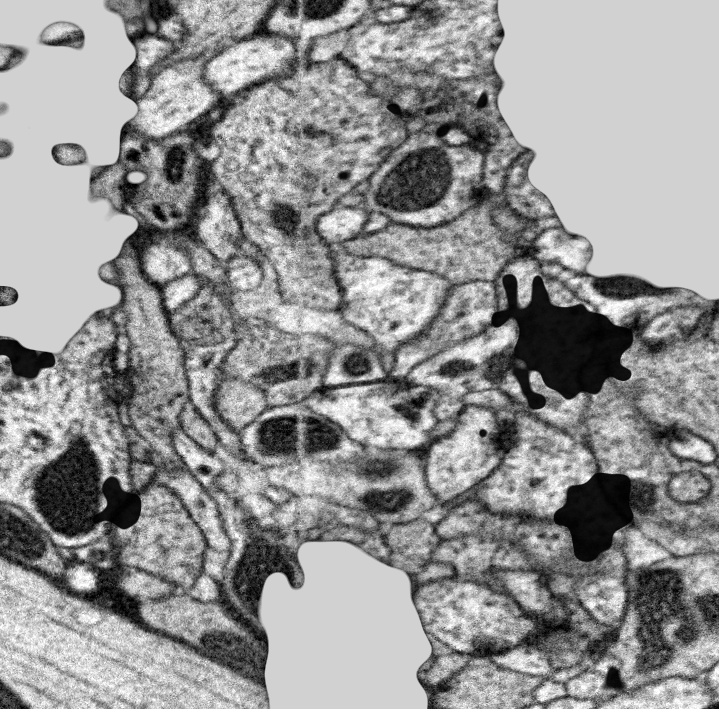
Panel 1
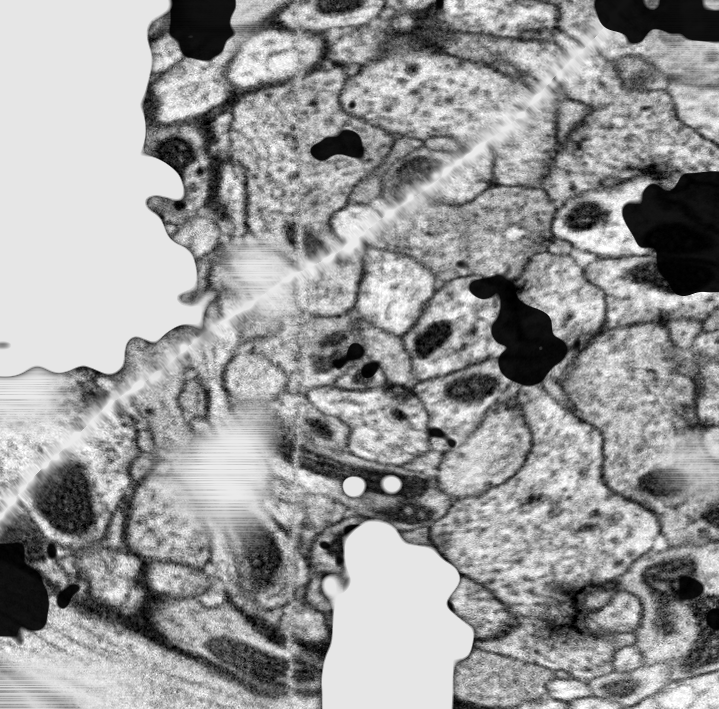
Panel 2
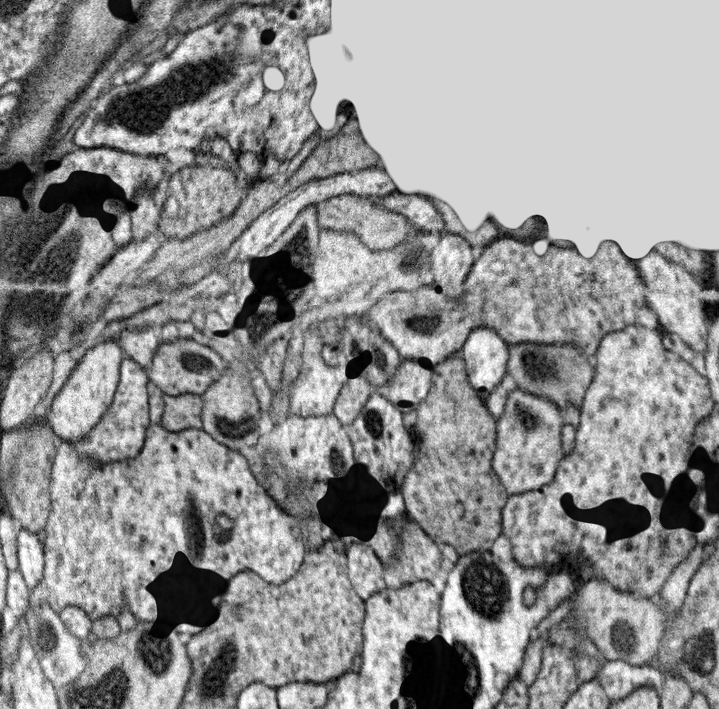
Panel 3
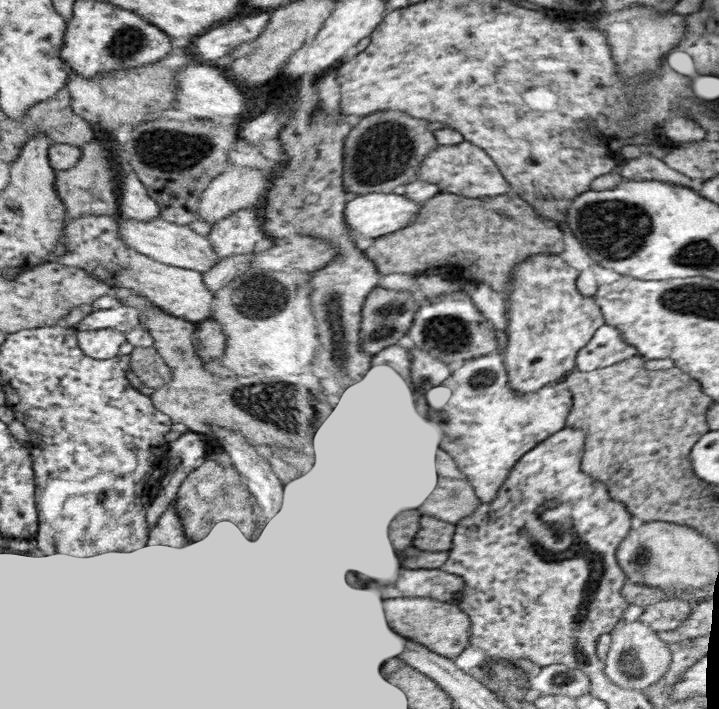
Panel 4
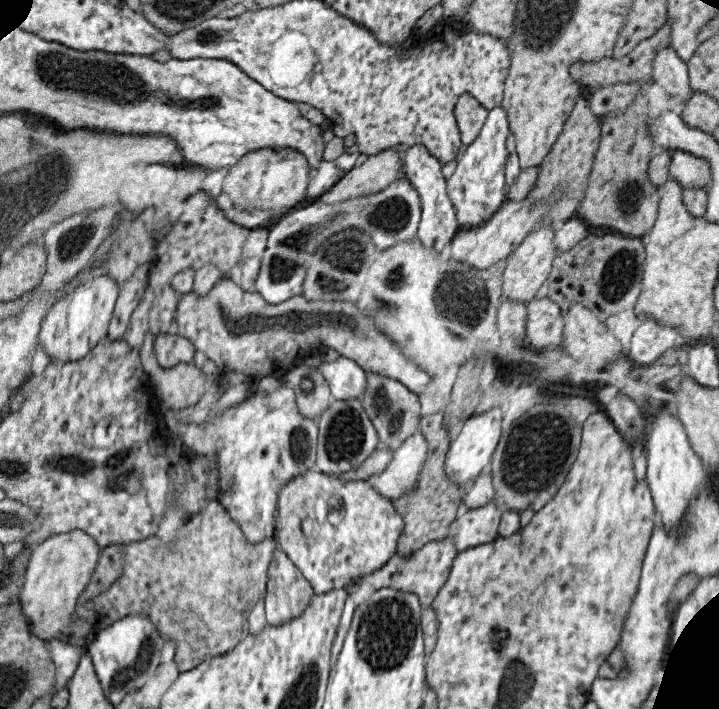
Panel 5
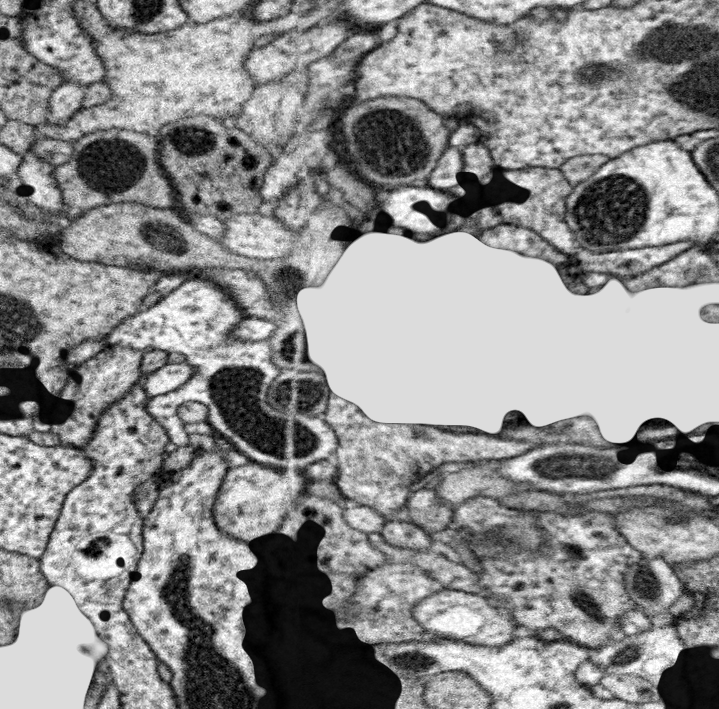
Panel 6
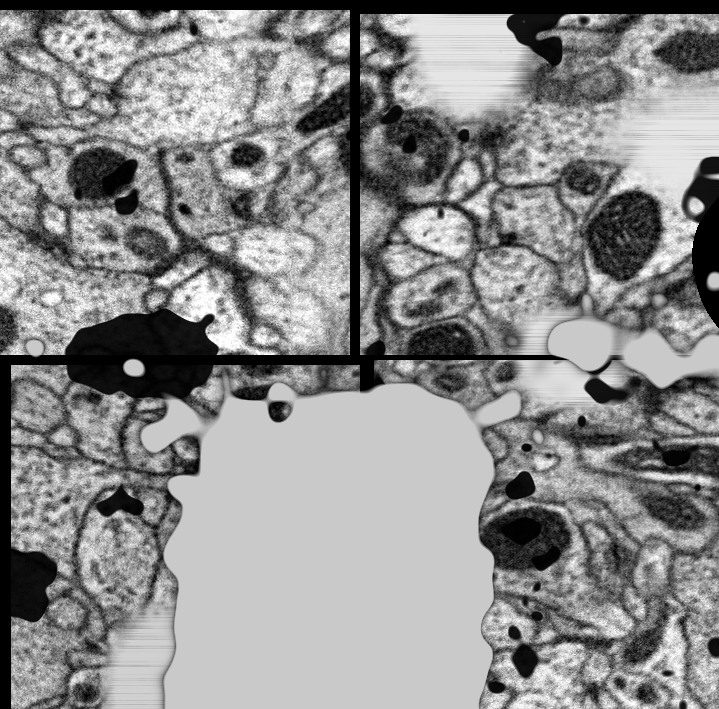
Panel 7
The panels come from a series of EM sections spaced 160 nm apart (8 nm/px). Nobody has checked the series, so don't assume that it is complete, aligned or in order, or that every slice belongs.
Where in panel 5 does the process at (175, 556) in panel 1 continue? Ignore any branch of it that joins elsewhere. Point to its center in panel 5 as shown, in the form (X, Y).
(272, 180)

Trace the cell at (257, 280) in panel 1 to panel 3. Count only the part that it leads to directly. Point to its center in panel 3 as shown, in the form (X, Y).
(451, 257)

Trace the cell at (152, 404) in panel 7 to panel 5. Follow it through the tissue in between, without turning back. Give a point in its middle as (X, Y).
(438, 225)

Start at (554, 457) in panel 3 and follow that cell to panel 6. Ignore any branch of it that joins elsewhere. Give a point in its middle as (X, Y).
(479, 162)

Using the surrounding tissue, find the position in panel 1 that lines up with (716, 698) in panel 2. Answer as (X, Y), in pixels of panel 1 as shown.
(704, 692)

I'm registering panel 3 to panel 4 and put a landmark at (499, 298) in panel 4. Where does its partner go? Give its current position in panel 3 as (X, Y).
(405, 484)

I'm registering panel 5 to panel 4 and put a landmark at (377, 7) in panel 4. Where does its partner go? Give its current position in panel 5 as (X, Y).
(669, 480)

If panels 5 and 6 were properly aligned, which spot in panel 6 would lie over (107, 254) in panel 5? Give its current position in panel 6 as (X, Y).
(384, 625)

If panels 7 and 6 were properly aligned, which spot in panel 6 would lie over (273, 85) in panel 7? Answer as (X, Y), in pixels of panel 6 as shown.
(280, 62)

